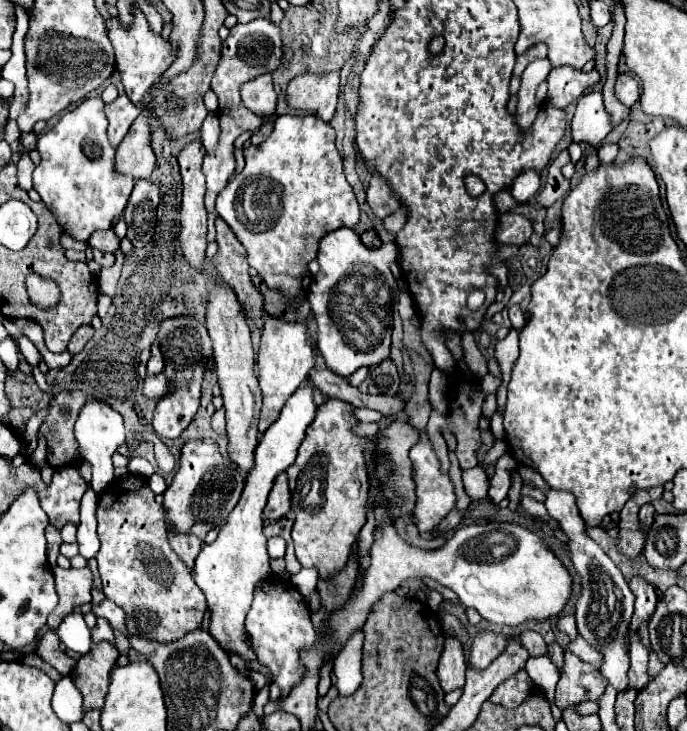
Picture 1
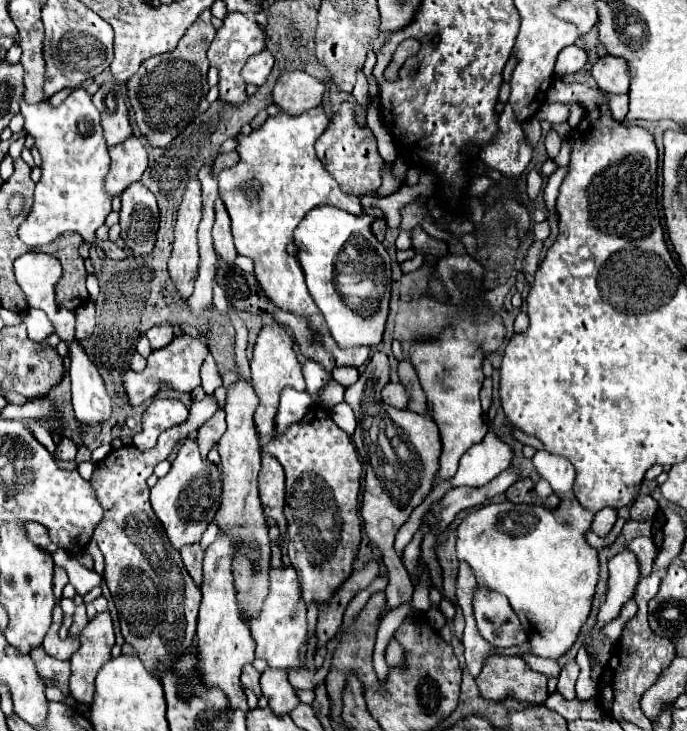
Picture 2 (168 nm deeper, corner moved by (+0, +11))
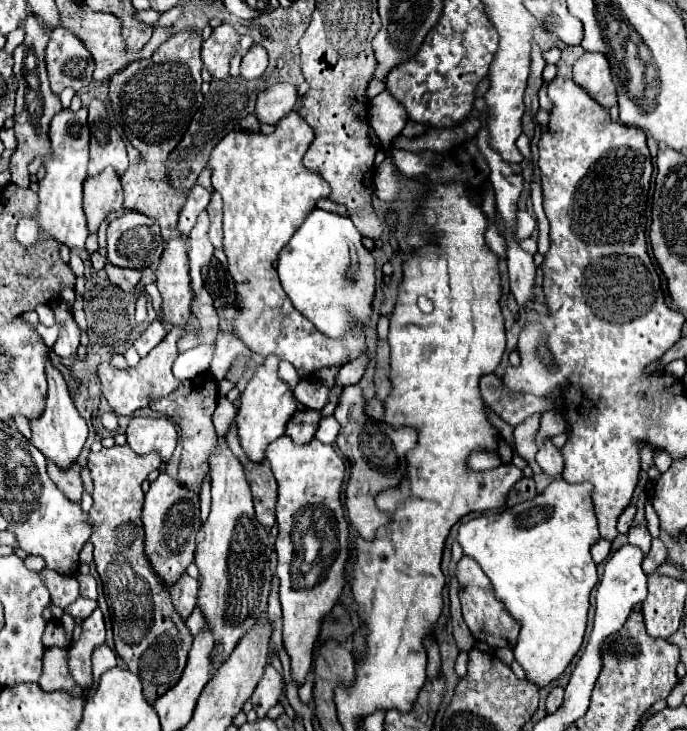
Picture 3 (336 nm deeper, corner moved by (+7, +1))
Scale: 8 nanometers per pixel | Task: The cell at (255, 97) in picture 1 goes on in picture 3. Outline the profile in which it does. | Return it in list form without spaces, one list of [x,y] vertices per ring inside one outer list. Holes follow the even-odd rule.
[[[253,46],[241,60],[241,76],[245,80],[259,78],[267,68],[267,52],[263,46]]]

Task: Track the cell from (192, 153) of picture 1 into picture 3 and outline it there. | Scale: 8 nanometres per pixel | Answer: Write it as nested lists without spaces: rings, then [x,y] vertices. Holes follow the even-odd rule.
[[[177,234],[165,244],[161,262],[157,266],[157,288],[163,296],[163,320],[171,326],[183,326],[191,316],[191,288],[189,288],[187,238]]]

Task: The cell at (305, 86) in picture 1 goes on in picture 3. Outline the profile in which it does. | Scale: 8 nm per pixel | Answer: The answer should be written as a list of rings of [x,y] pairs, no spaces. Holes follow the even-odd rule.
[[[275,84],[257,96],[257,110],[255,114],[259,116],[259,122],[265,124],[279,124],[279,120],[295,110],[299,96],[297,88],[293,84]]]

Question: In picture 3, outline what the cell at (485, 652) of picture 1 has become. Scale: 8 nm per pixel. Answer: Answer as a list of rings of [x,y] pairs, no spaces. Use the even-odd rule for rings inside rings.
[[[461,558],[457,564],[457,578],[459,578],[459,598],[463,606],[463,620],[469,626],[473,638],[477,642],[485,642],[489,648],[515,648],[519,636],[519,622],[505,610],[505,606],[495,598],[493,588],[485,572],[473,558]]]

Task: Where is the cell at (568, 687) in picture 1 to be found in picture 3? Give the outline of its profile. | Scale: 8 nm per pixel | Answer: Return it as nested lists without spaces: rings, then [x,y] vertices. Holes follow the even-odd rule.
[[[555,686],[551,692],[549,692],[549,696],[547,696],[547,712],[549,714],[553,714],[553,712],[557,712],[559,710],[559,706],[561,706],[561,702],[563,702],[563,686]]]

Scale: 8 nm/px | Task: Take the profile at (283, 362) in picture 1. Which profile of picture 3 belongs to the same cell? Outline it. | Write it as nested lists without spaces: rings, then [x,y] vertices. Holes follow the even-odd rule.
[[[267,356],[263,364],[257,366],[255,374],[251,376],[245,392],[241,394],[241,408],[237,414],[237,426],[239,426],[239,438],[241,438],[241,446],[247,452],[247,456],[253,462],[261,462],[265,456],[267,446],[277,440],[279,436],[285,434],[285,426],[291,420],[291,416],[297,410],[297,402],[293,398],[293,390],[289,388],[289,384],[285,380],[279,378],[277,374],[279,370],[279,358]]]

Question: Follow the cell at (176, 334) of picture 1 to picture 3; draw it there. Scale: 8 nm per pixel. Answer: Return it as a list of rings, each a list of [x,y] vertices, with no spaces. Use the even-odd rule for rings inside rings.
[[[135,416],[127,426],[127,444],[137,454],[159,452],[161,458],[167,462],[177,444],[177,430],[175,424],[165,418],[153,416]]]

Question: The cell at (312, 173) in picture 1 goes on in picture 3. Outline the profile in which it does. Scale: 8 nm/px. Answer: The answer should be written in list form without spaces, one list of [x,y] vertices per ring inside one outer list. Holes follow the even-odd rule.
[[[287,114],[271,134],[263,132],[247,132],[237,130],[229,132],[211,152],[209,166],[213,170],[211,184],[223,198],[223,250],[229,260],[229,272],[237,282],[237,294],[241,298],[241,310],[235,316],[233,328],[239,340],[253,352],[269,356],[275,354],[281,360],[291,362],[299,376],[305,378],[323,366],[341,366],[351,360],[357,360],[361,352],[365,352],[365,334],[357,330],[357,334],[349,334],[343,340],[329,340],[323,336],[289,300],[285,290],[281,288],[275,264],[281,248],[291,240],[295,230],[305,222],[311,210],[317,208],[317,200],[329,198],[329,184],[315,172],[309,172],[303,166],[303,156],[313,142],[313,128],[297,114]]]

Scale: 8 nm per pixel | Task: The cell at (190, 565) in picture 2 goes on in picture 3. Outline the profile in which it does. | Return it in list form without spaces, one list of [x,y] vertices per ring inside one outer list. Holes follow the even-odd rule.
[[[181,574],[181,578],[171,588],[173,606],[185,620],[189,618],[189,614],[193,612],[193,608],[197,604],[197,590],[199,590],[199,582],[195,578],[191,578],[189,574]]]

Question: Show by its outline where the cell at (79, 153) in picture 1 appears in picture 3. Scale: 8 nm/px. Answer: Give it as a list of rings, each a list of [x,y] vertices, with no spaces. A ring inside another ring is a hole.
[[[87,108],[77,112],[61,110],[53,116],[49,126],[49,140],[53,154],[43,158],[45,178],[39,180],[39,204],[33,216],[21,218],[15,228],[15,240],[23,246],[35,246],[43,234],[49,238],[77,250],[85,250],[85,240],[89,236],[89,228],[85,224],[83,212],[83,182],[87,178],[89,164],[89,126],[87,126]],[[71,130],[71,134],[69,134]]]

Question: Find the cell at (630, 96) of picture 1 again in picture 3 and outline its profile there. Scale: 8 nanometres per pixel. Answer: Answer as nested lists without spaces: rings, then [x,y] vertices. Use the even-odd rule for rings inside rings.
[[[585,52],[573,64],[573,80],[587,90],[587,94],[599,102],[603,108],[611,108],[617,104],[615,84],[611,80],[609,62],[603,54]]]

